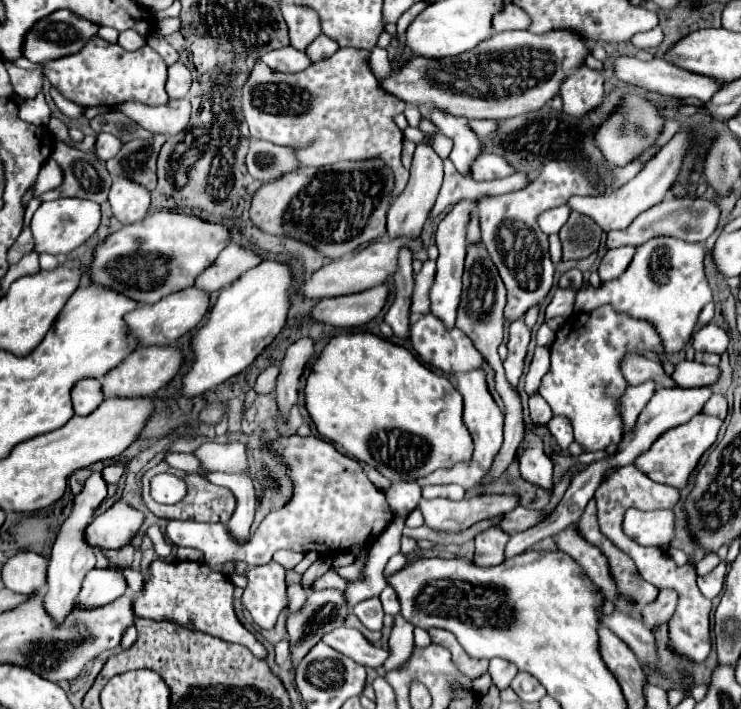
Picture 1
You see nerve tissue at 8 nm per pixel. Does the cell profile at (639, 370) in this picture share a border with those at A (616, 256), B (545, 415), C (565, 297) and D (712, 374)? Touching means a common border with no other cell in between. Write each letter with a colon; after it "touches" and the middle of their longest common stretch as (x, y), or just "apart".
A: apart
B: apart
C: apart
D: touches (672, 380)

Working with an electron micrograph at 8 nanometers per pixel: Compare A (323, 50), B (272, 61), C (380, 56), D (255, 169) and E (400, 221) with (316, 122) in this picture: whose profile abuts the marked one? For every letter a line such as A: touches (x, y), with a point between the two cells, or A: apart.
A: touches (327, 57)
B: touches (281, 71)
C: touches (372, 70)
D: touches (281, 146)
E: touches (404, 188)

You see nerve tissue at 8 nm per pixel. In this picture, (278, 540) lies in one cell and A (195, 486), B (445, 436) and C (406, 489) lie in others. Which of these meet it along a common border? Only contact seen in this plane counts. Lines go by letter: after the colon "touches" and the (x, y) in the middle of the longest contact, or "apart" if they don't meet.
A: touches (197, 520)
B: touches (342, 450)
C: touches (389, 504)

